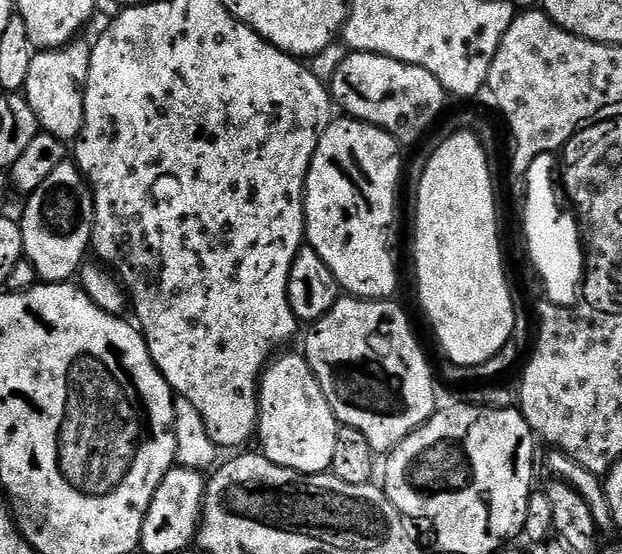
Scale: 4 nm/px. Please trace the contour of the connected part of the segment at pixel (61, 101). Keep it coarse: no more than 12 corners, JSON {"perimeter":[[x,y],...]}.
{"perimeter":[[90,42],[34,52],[23,90],[40,132],[76,142]]}

